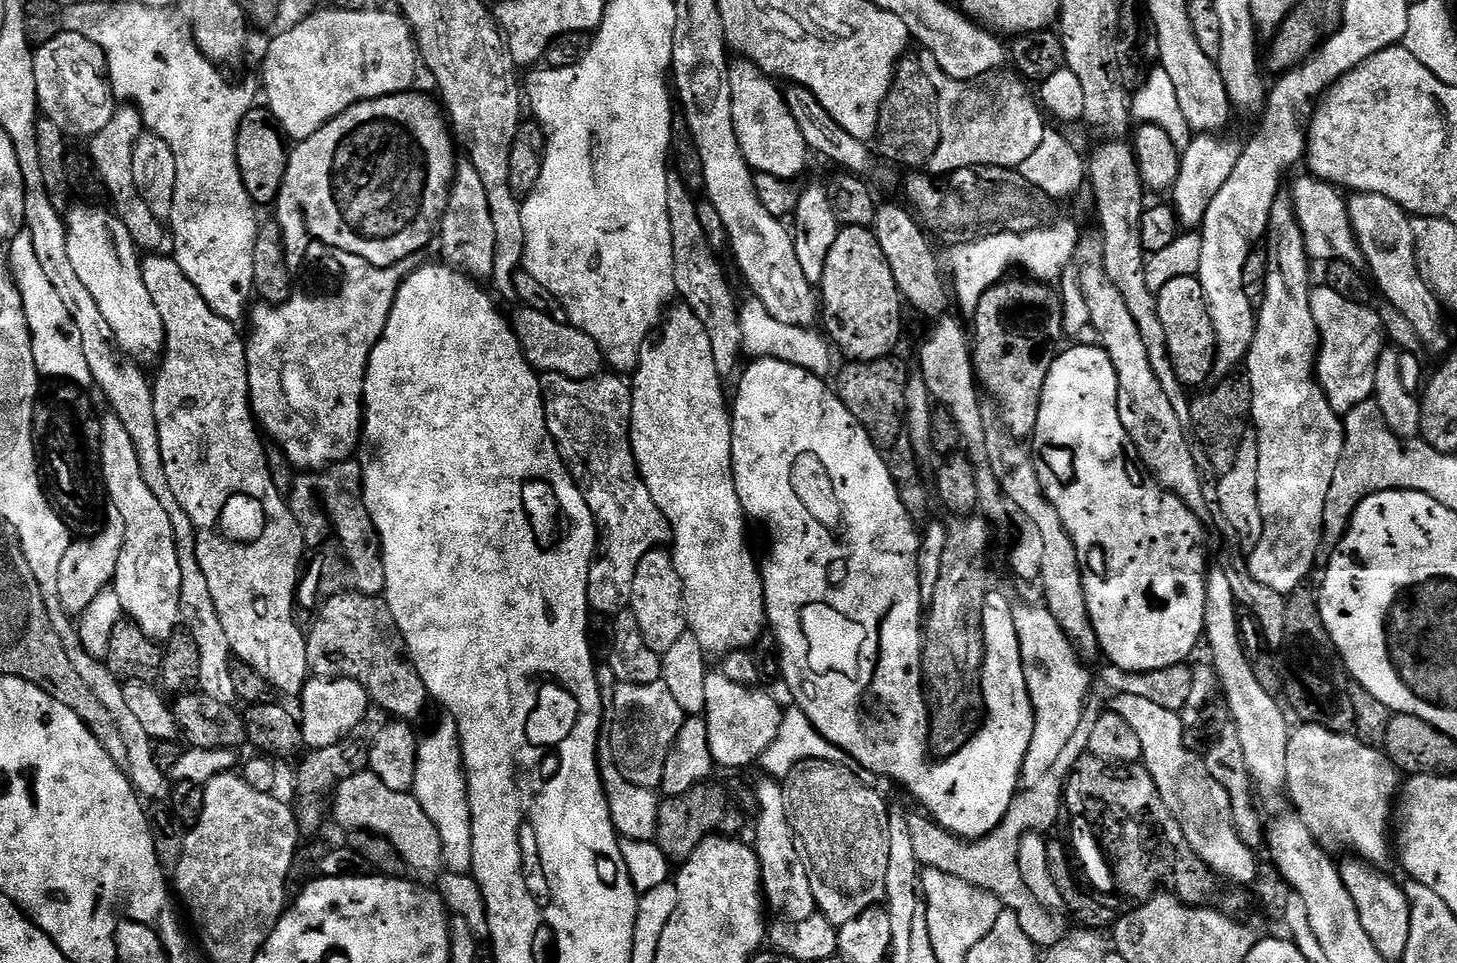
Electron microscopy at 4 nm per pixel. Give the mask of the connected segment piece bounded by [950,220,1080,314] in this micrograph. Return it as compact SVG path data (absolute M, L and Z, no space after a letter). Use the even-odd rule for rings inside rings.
M1068 220L1057 228L1037 226L1028 232L999 232L993 236L984 236L968 244L958 244L951 249L952 276L956 282L954 292L960 295L968 314L975 313L976 307L984 295L1009 275L1011 268L1025 268L1033 280L1056 282L1069 271L1072 259L1076 256L1076 247L1080 244L1080 228L1074 221Z

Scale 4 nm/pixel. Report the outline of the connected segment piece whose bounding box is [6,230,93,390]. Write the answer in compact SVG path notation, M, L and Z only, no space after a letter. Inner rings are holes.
M22 231L7 245L6 255L8 269L12 271L12 281L18 286L22 306L26 314L28 329L32 335L34 362L41 377L53 376L53 381L76 384L85 390L93 387L90 366L86 364L86 353L82 350L82 334L78 334L78 326L66 310L58 290L46 278L38 254L34 254L34 242L28 231Z

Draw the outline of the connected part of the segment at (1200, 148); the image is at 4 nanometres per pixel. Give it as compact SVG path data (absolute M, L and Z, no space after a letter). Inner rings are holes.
M1196 134L1191 137L1188 147L1183 149L1180 173L1170 189L1170 203L1185 229L1196 230L1203 225L1210 202L1214 202L1218 190L1226 186L1226 178L1230 178L1230 174L1234 174L1234 166L1238 166L1241 141L1224 138L1220 134Z

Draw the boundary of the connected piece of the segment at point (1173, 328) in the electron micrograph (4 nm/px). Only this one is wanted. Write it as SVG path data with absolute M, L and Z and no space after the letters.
M1187 276L1166 282L1166 286L1162 286L1162 290L1156 293L1156 301L1158 302L1158 318L1162 318L1162 326L1166 326L1166 346L1170 346L1174 374L1178 374L1178 378L1186 386L1204 383L1207 385L1208 375L1211 377L1216 367L1216 335L1214 334L1214 322L1210 318L1208 299L1199 279L1196 276Z

